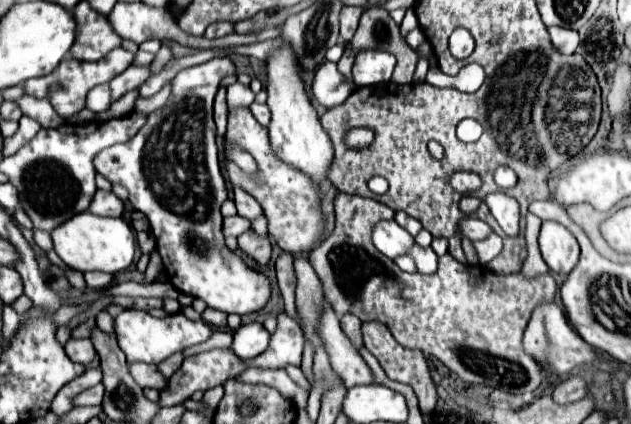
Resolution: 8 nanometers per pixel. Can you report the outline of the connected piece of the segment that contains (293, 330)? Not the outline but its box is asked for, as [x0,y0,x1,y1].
[247,311,303,369]

